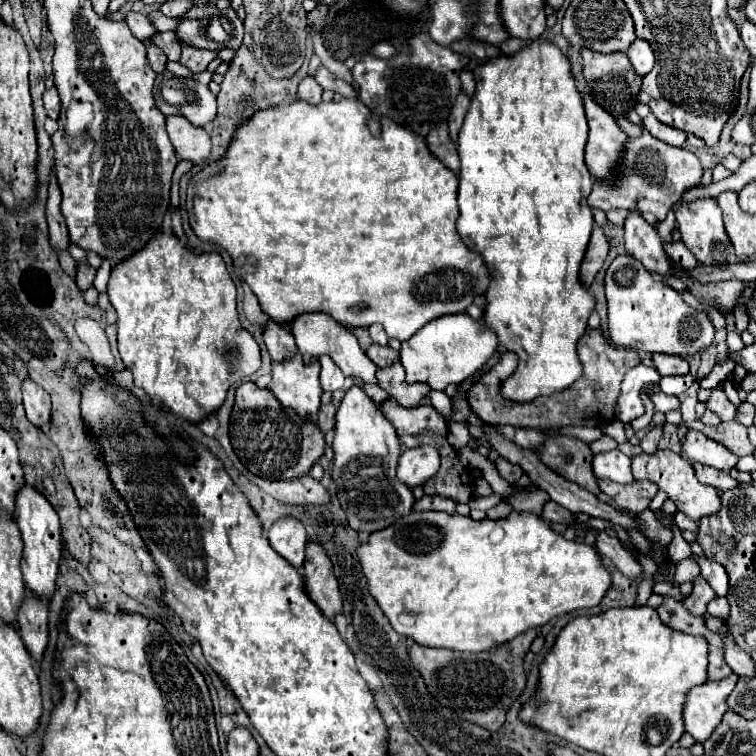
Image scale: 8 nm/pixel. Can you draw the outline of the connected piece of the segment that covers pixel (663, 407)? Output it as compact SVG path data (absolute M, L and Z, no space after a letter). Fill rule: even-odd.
M657 392L655 396L653 396L653 404L655 404L655 410L659 410L659 412L671 412L671 410L679 410L679 400L677 400L677 396L667 396L667 394L663 394L663 392Z

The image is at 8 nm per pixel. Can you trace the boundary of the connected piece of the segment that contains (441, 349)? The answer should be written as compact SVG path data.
M469 314L443 316L443 320L433 320L427 328L421 328L415 336L411 336L411 340L403 342L401 364L407 372L409 384L423 382L433 390L445 390L449 384L461 384L479 372L495 352L497 344L499 340L495 332L473 320Z

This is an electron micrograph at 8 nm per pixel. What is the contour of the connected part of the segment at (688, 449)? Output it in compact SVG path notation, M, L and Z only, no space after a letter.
M689 430L687 436L683 438L681 454L689 462L713 466L713 468L719 468L723 472L729 472L737 462L737 456L733 452L727 452L727 448L723 448L721 444L715 444L715 440L707 438L695 430Z

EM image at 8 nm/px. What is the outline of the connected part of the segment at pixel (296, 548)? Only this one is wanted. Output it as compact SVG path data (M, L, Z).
M283 516L277 520L269 532L267 538L277 554L281 554L287 562L291 562L295 568L303 566L305 560L305 544L307 544L307 532L305 526L299 524L295 516Z

